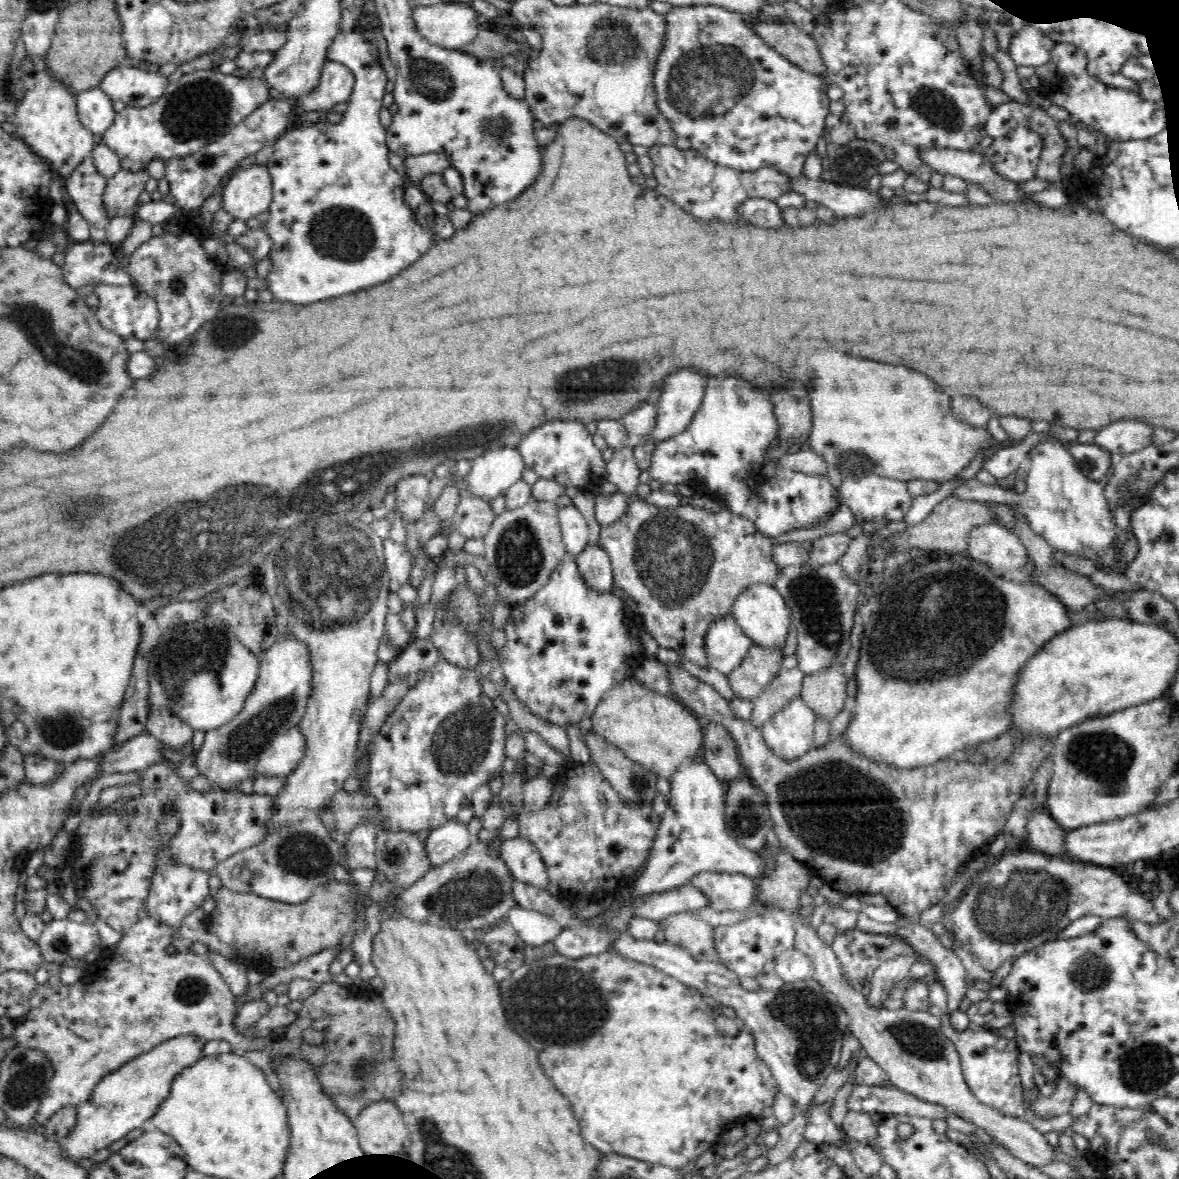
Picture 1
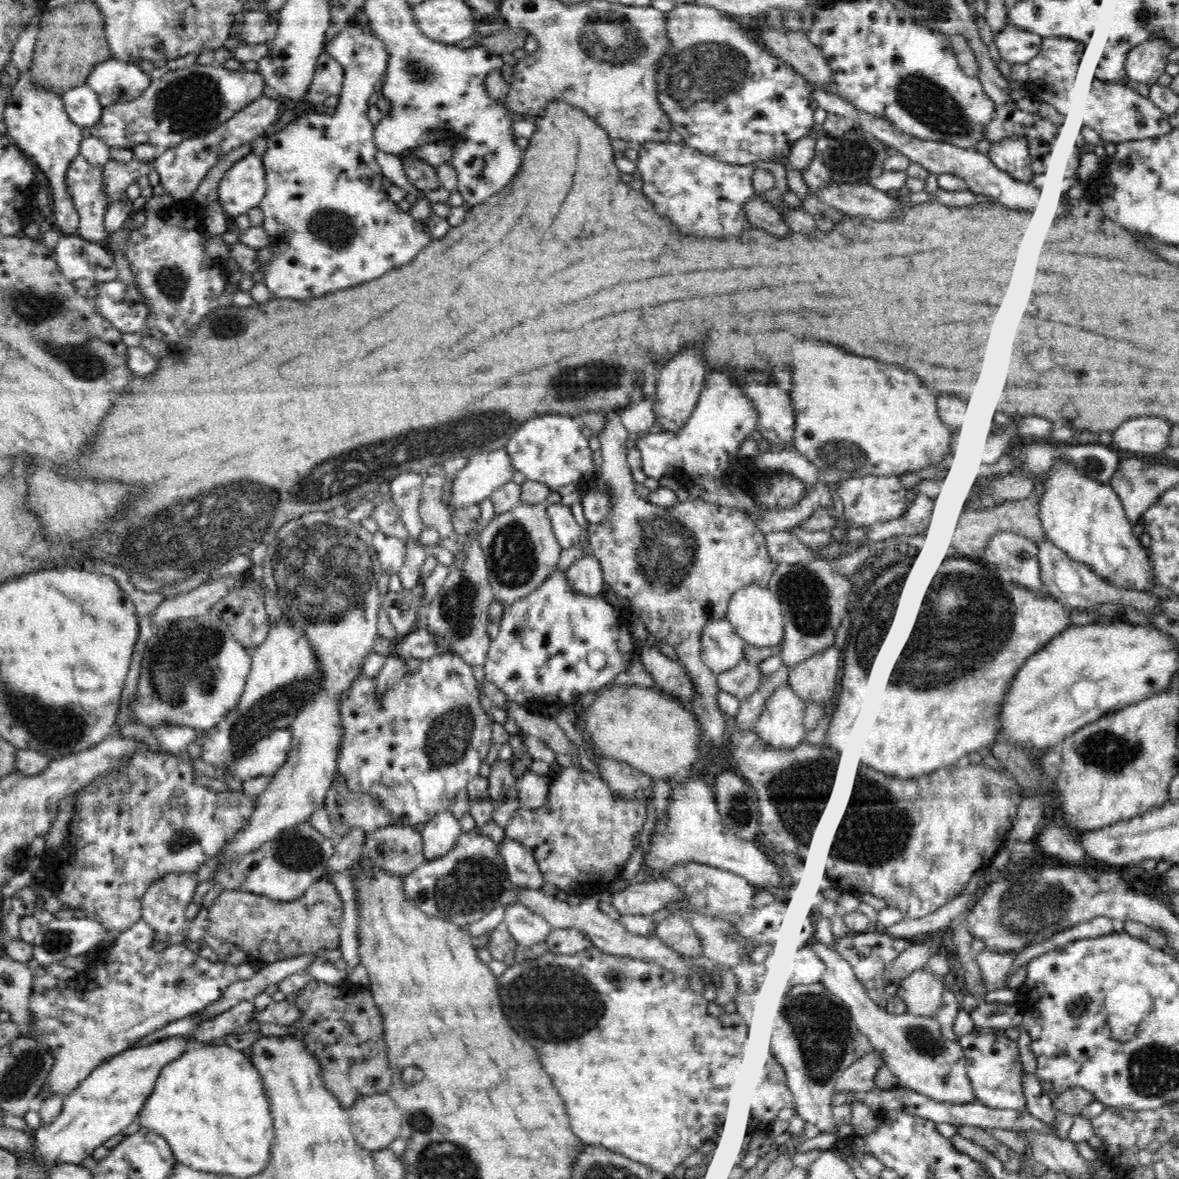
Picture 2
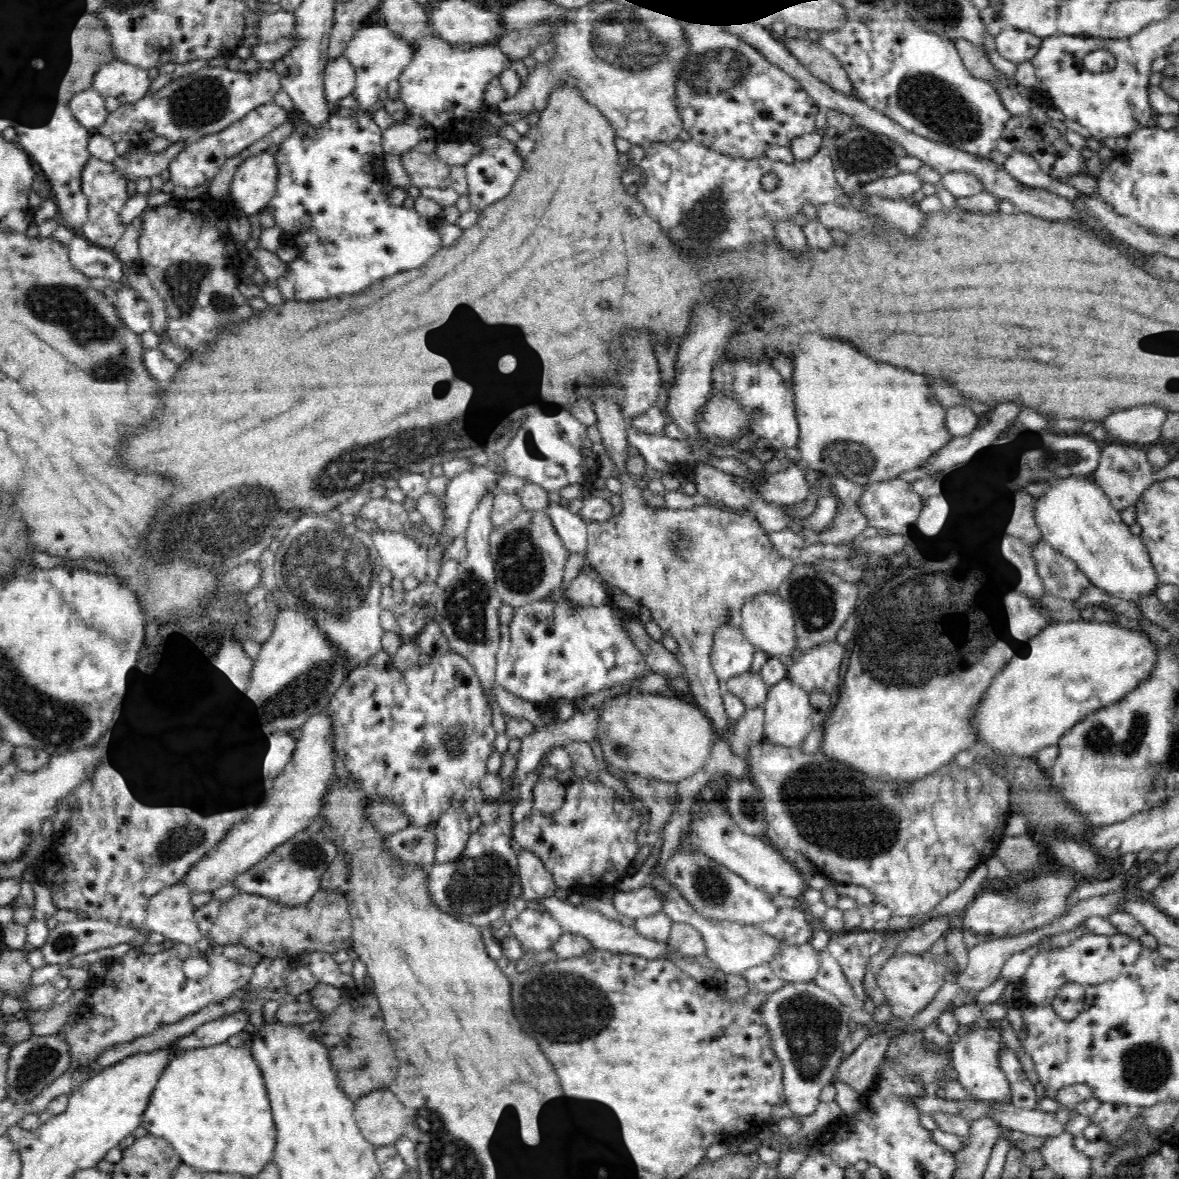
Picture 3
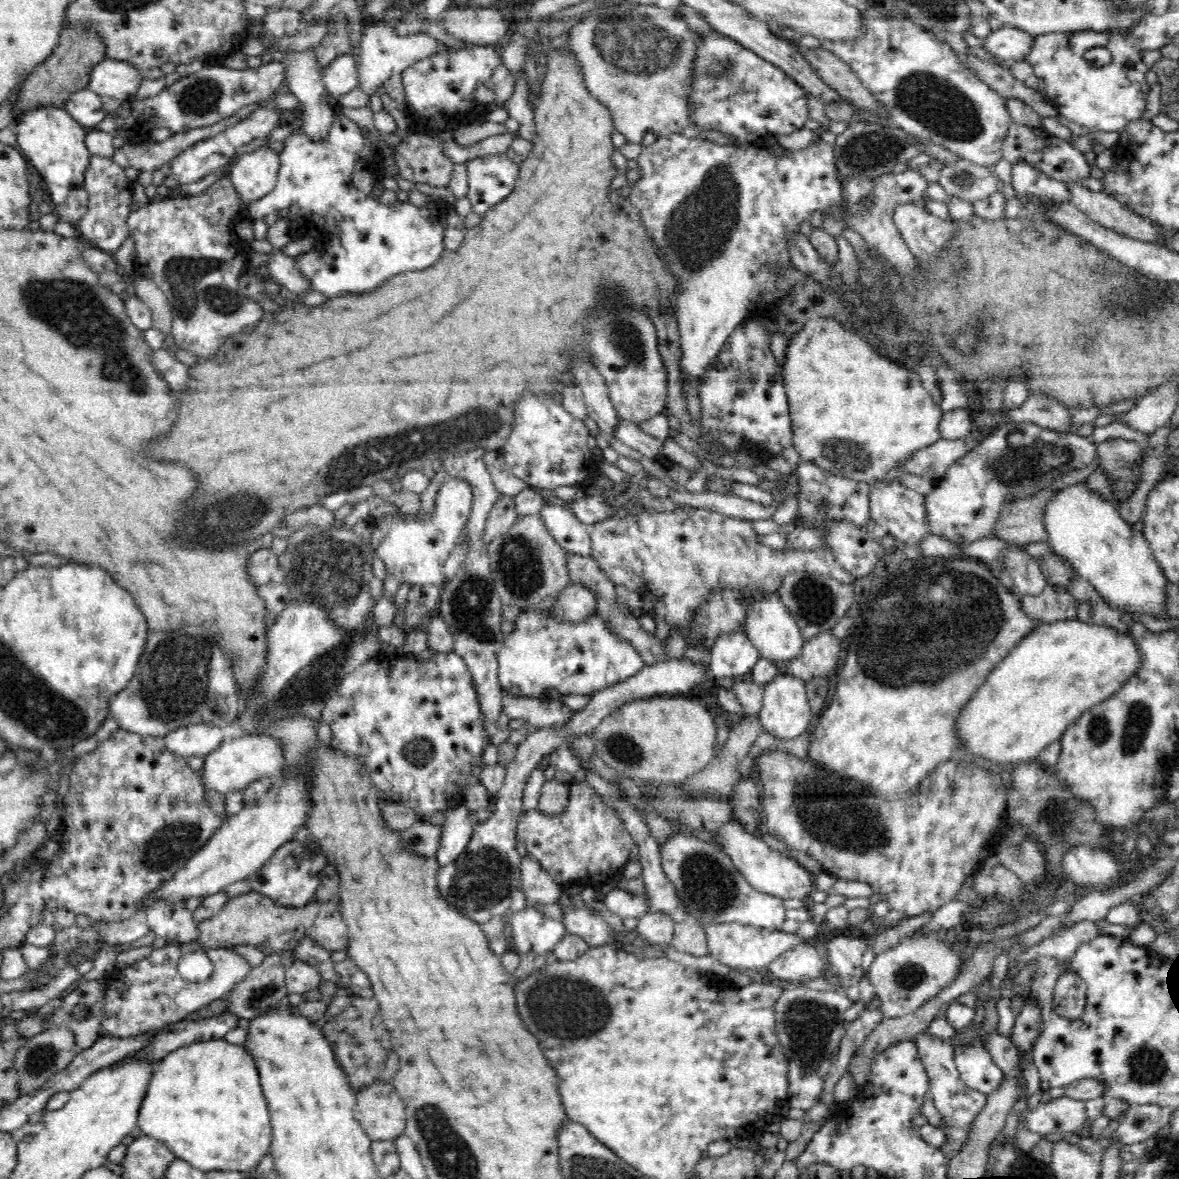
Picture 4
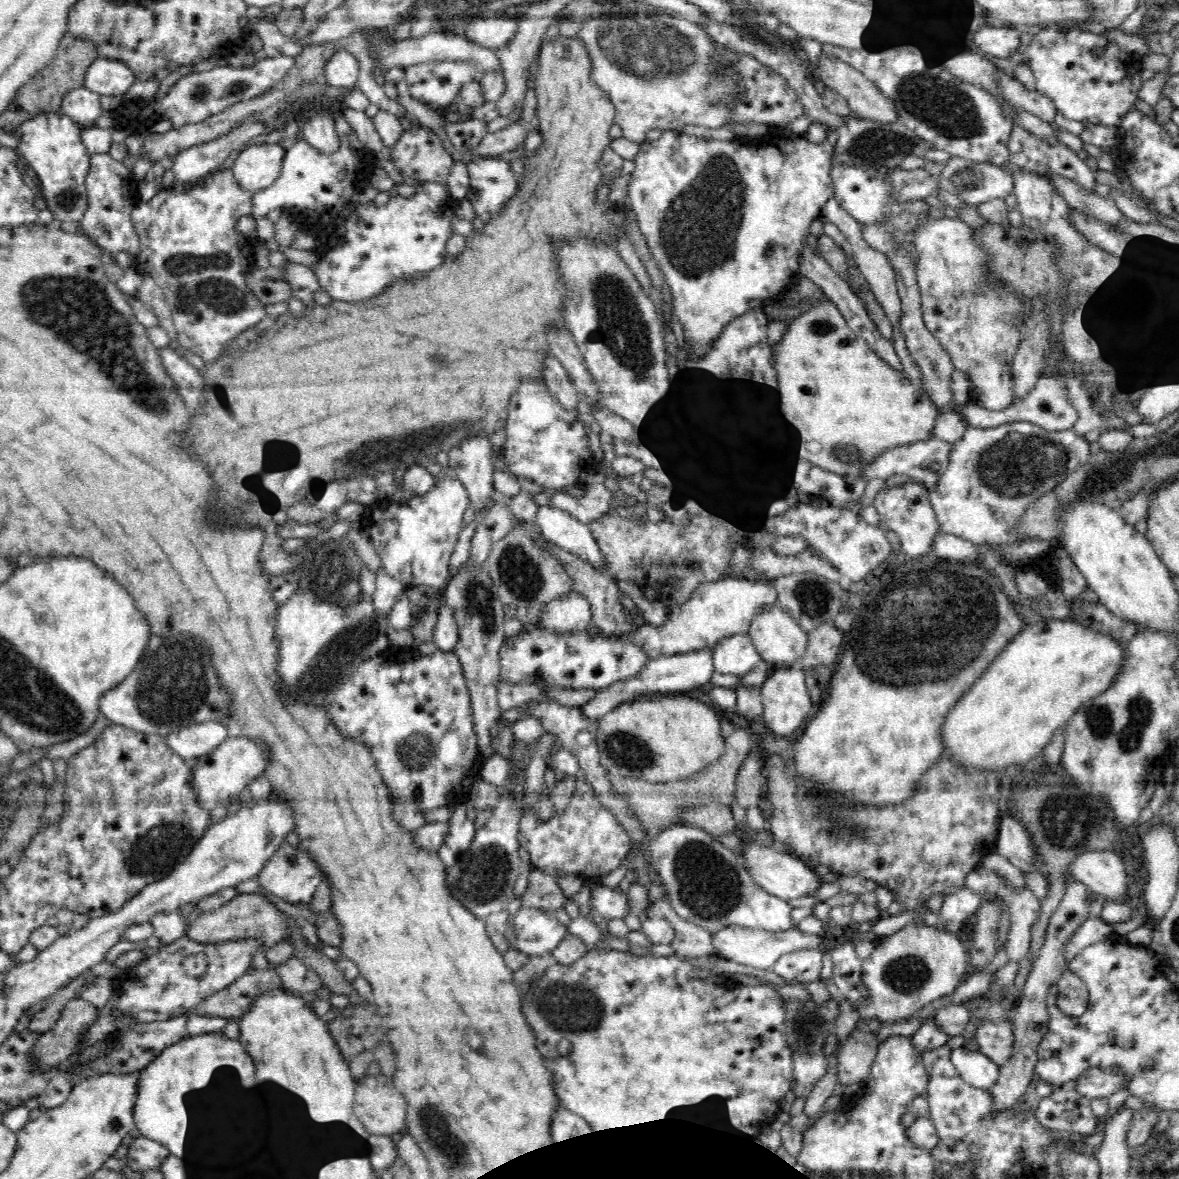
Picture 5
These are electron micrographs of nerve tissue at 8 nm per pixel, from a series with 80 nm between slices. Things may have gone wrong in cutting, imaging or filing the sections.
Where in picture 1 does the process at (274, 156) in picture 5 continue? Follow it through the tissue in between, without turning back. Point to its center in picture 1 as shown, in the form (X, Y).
(250, 192)

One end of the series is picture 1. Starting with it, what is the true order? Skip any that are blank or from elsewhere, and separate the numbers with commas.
1, 2, 3, 4, 5

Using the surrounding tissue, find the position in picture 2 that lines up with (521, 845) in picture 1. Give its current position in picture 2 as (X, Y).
(511, 842)

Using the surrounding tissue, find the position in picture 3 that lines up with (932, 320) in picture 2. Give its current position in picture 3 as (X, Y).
(942, 323)

